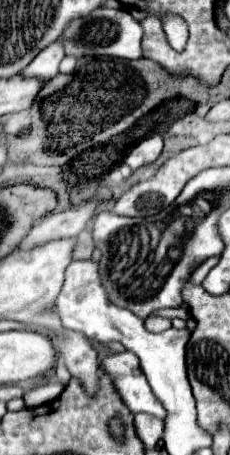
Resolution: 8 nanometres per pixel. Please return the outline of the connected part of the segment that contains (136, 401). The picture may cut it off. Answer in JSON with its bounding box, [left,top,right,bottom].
[102,352,166,418]

